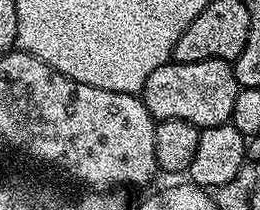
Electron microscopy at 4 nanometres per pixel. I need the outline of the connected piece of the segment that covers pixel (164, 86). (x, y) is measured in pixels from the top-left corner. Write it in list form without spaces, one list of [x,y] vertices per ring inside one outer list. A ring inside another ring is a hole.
[[[206,59],[185,65],[169,63],[158,67],[158,71],[146,79],[142,100],[157,121],[182,119],[200,129],[209,129],[231,122],[234,99],[240,88],[235,68],[222,59]]]

